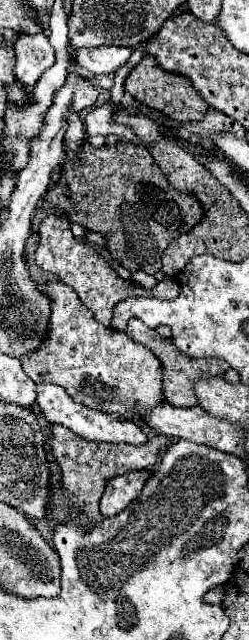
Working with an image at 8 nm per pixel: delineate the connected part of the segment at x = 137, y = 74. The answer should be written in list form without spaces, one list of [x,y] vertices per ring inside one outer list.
[[[143,56],[143,60],[129,72],[127,80],[125,80],[125,90],[137,98],[139,102],[147,104],[149,108],[155,108],[155,110],[161,110],[165,114],[169,114],[171,118],[175,120],[201,120],[207,112],[207,104],[205,100],[197,94],[197,90],[193,88],[191,80],[187,78],[181,78],[181,74],[177,72],[167,72],[159,66],[157,58],[155,56]]]

